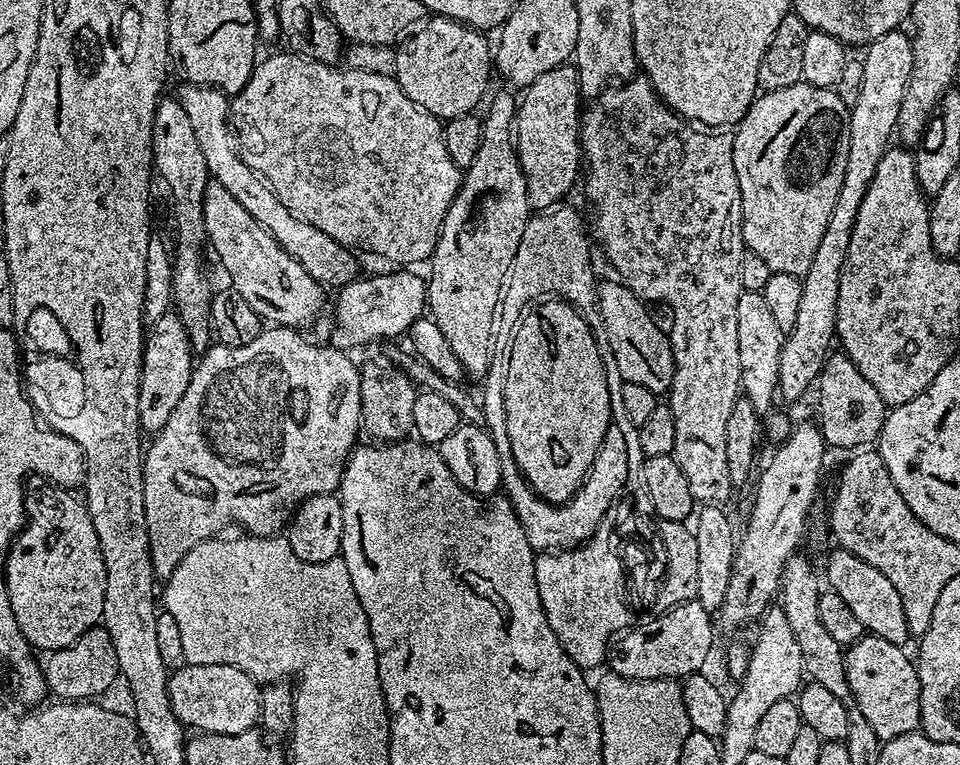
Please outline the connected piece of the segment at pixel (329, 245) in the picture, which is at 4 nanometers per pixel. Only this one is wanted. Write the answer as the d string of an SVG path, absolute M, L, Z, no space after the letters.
M181 83L178 99L182 110L190 117L190 126L194 129L194 135L198 137L198 146L202 146L202 154L206 154L206 166L208 175L213 181L221 183L227 193L243 206L255 222L261 224L278 245L290 254L290 258L296 259L302 264L306 273L317 283L327 286L332 290L339 290L350 281L357 279L356 256L353 249L345 244L338 243L330 234L322 234L310 222L302 222L302 218L294 218L286 206L274 194L274 190L264 177L258 175L240 157L239 147L234 143L233 133L230 131L230 100L225 93L216 88L206 88L202 84Z

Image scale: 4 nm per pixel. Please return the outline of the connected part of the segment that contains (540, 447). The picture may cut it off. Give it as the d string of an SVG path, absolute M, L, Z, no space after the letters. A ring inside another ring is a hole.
M541 299L535 307L523 313L514 329L508 350L508 372L504 376L504 425L518 470L544 500L551 504L566 504L584 484L591 463L613 424L611 394L588 323L568 301Z

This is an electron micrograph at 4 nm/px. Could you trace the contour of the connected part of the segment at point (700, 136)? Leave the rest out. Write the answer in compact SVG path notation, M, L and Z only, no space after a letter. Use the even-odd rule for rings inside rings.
M633 78L630 80L625 80L623 82L617 83L615 86L609 86L600 93L599 96L595 97L591 101L592 104L583 109L580 118L580 151L582 153L582 188L588 191L588 200L592 203L592 210L594 212L591 220L590 216L590 232L596 240L600 243L600 248L604 251L604 256L606 259L612 263L612 268L617 277L624 283L632 293L640 297L641 300L645 302L660 301L662 303L668 303L673 307L674 310L674 327L669 335L669 340L671 342L671 350L674 354L674 362L676 363L676 373L672 379L672 387L666 396L666 403L669 408L672 409L674 414L674 450L672 455L676 457L678 466L682 466L682 474L686 474L686 482L690 482L690 494L692 495L693 501L700 506L724 506L727 505L727 500L734 495L734 489L732 483L730 482L730 473L726 470L726 421L730 418L730 410L734 410L734 402L741 395L742 389L740 387L740 355L738 354L738 298L743 292L741 286L741 278L739 277L739 264L742 263L742 254L744 253L744 235L742 234L742 194L738 188L738 174L734 170L734 150L732 149L732 136L726 134L720 130L709 130L704 126L697 126L695 123L689 122L684 119L683 116L679 116L676 112L673 112L656 91L652 89L652 84L647 80L647 78ZM724 207L732 208L732 216L724 216Z

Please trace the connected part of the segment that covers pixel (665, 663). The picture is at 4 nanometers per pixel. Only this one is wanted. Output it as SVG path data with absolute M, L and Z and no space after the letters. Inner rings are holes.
M696 599L680 604L668 612L660 612L649 624L644 624L641 628L633 627L619 637L620 645L617 648L615 645L610 656L611 671L626 680L679 681L686 676L695 676L703 669L700 667L707 662L708 655L712 652L712 624L714 628L713 613L705 610Z

